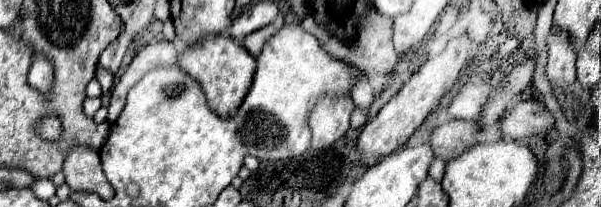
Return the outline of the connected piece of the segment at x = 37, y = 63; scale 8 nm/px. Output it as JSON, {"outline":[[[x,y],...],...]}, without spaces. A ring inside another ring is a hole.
{"outline":[[[43,53],[33,55],[33,63],[29,67],[27,73],[27,83],[37,89],[43,95],[51,95],[53,91],[53,79],[55,79],[55,67],[53,61],[49,57],[45,57]]]}

